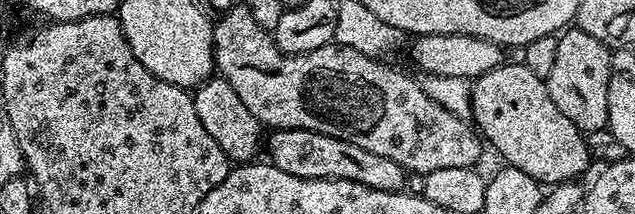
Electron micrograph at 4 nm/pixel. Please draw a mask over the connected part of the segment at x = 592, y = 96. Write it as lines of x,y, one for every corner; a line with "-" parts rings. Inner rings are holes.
568,28
558,37
558,53
546,80
550,100
581,132
604,130
608,125
608,85
612,75
613,51
587,32

